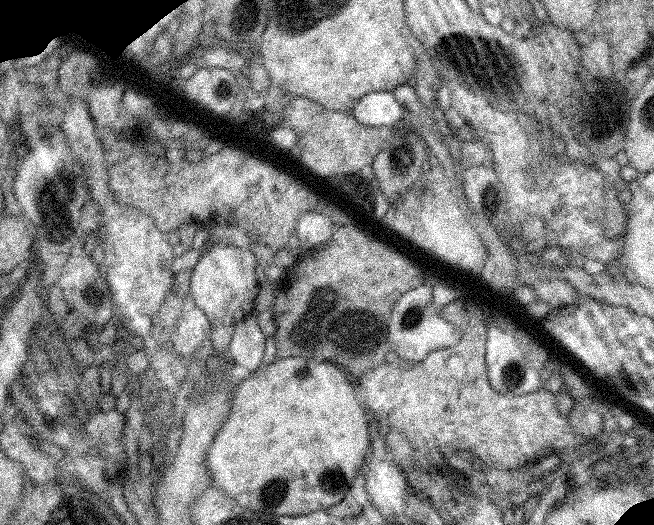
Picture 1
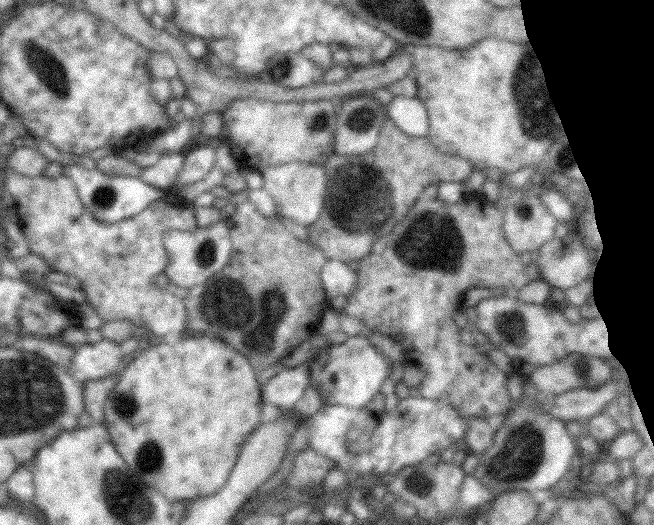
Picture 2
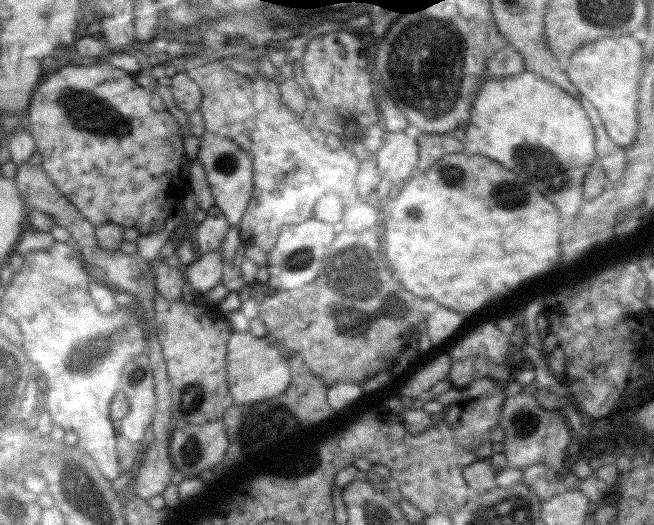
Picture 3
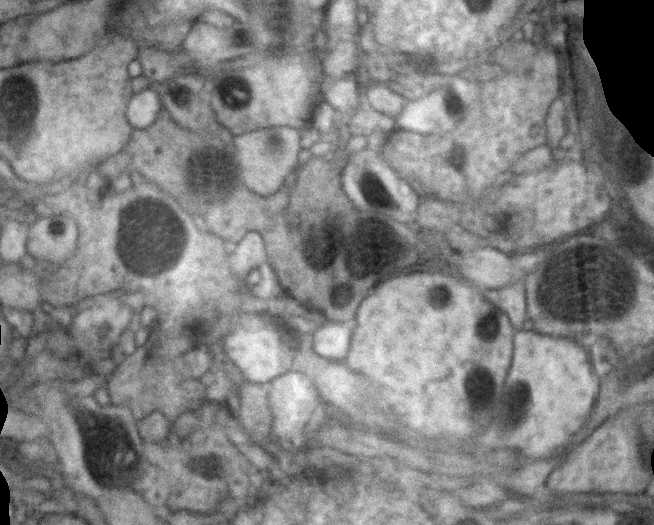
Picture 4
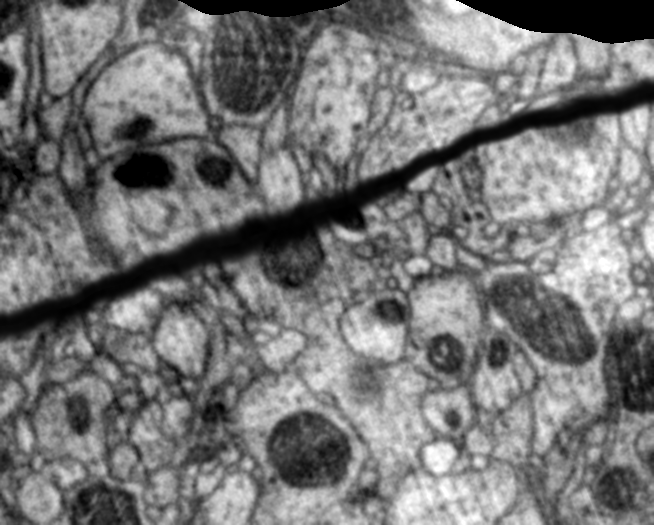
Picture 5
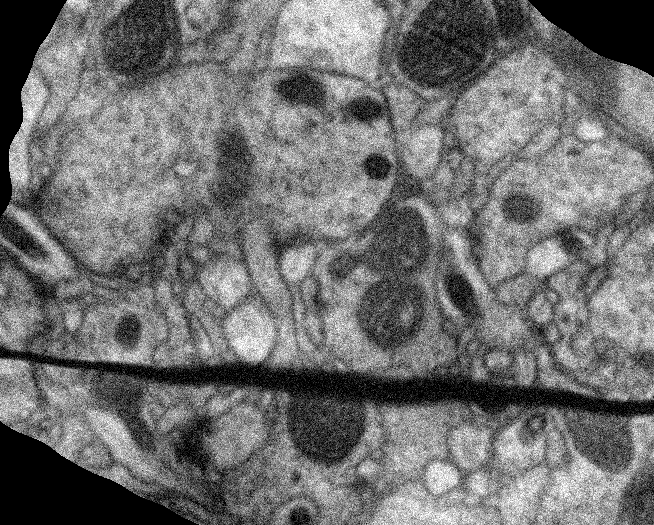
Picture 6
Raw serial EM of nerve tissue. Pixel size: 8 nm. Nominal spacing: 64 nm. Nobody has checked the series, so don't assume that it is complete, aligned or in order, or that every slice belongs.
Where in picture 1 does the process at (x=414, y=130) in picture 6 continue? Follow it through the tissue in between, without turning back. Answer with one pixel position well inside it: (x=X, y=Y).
(x=386, y=487)

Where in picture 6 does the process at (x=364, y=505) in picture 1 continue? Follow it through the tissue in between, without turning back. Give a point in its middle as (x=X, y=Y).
(x=404, y=104)

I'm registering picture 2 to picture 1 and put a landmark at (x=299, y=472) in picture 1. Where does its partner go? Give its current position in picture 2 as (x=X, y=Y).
(x=150, y=425)

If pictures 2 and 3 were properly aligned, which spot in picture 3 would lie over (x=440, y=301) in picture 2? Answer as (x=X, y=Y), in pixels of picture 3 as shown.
(x=344, y=447)

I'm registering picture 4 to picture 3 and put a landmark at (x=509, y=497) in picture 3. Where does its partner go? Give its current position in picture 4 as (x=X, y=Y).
(x=140, y=461)

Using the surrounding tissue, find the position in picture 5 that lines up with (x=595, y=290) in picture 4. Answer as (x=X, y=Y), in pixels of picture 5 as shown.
(x=242, y=41)

